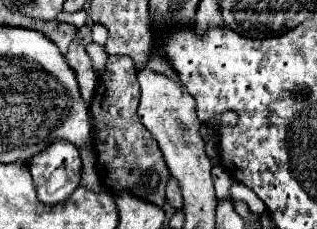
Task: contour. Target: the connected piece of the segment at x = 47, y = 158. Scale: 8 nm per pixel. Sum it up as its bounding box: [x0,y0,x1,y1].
[29,142,81,204]

